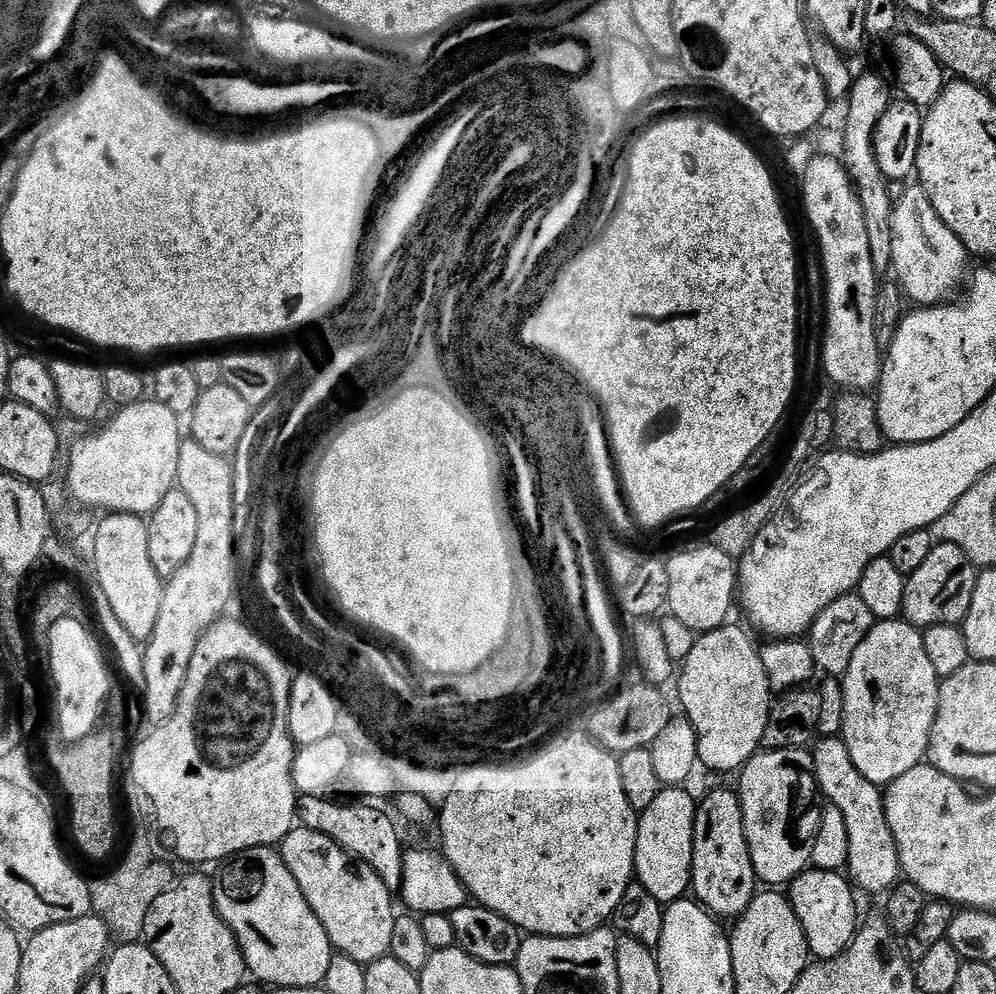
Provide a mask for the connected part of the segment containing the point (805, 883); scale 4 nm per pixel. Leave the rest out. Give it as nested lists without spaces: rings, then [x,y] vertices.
[[[813,867],[792,881],[792,908],[798,914],[800,925],[804,928],[808,939],[808,951],[817,961],[833,960],[852,945],[852,939],[858,931],[855,895],[857,896],[857,893],[849,877],[836,870]]]

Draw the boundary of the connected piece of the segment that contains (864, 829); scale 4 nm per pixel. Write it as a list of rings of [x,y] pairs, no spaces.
[[[821,739],[815,745],[812,761],[816,767],[816,783],[823,799],[828,800],[831,807],[842,810],[846,818],[846,834],[850,842],[846,872],[851,883],[861,893],[891,893],[901,883],[902,869],[896,839],[886,818],[884,792],[877,785],[871,784],[858,770],[858,766],[854,766],[850,750],[844,745],[843,739]]]

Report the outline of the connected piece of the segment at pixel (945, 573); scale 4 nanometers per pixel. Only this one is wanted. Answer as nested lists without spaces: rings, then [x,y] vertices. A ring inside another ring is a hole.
[[[937,543],[930,558],[907,577],[904,586],[903,619],[921,630],[939,624],[959,625],[968,616],[974,598],[978,569],[967,554],[953,544]]]

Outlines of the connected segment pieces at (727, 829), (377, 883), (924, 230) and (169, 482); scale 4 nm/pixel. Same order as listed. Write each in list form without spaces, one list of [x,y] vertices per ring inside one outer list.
[[[716,788],[705,800],[699,801],[694,830],[691,891],[713,916],[743,916],[758,895],[756,871],[744,833],[744,815],[740,797],[728,788]]]
[[[303,826],[293,827],[286,839],[280,841],[278,851],[280,857],[286,862],[290,874],[294,874],[298,886],[304,891],[304,897],[308,899],[310,906],[322,910],[324,928],[328,932],[329,938],[332,939],[333,949],[341,957],[355,960],[361,966],[367,966],[391,953],[394,922],[398,915],[398,909],[392,905],[394,892],[387,888],[386,883],[369,864],[363,863],[351,853],[345,852],[326,834]]]
[[[913,186],[895,197],[890,230],[893,232],[891,271],[903,295],[909,301],[912,299],[916,306],[935,306],[951,301],[961,291],[969,275],[970,253],[954,230],[938,218],[938,210],[934,210],[923,188]]]
[[[144,398],[137,403],[123,405],[117,412],[120,413],[100,433],[96,432],[75,441],[69,460],[69,470],[66,473],[67,488],[71,499],[88,510],[105,508],[103,511],[108,514],[114,512],[150,514],[177,483],[178,460],[181,458],[181,421],[174,418],[171,410],[159,404],[154,398]]]

